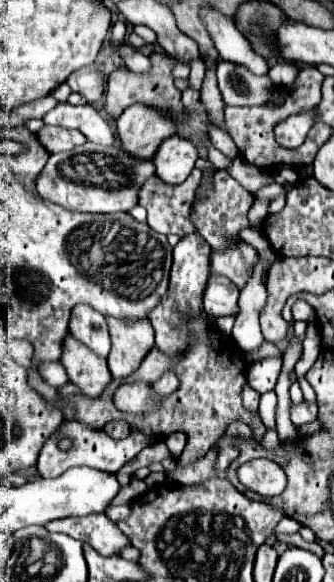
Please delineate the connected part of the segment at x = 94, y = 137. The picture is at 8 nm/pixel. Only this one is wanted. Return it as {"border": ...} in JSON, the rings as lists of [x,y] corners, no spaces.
{"border":[[[68,102],[59,103],[54,107],[52,113],[44,117],[46,125],[58,125],[66,129],[78,129],[80,133],[86,135],[88,141],[100,143],[100,145],[112,145],[114,143],[114,133],[106,119],[100,117],[100,113],[92,105],[74,105]]]}

